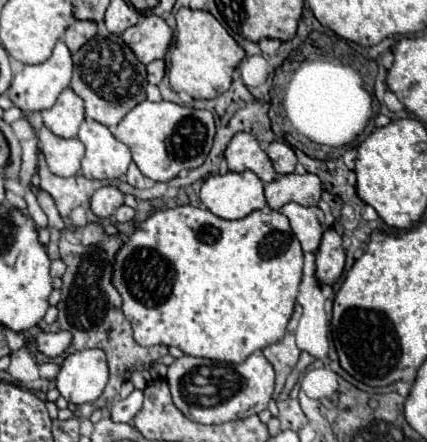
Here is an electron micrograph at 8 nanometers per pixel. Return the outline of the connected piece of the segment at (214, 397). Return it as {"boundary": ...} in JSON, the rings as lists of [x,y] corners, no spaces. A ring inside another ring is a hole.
{"boundary":[[[252,354],[242,364],[182,356],[168,368],[166,382],[170,386],[176,408],[184,416],[200,424],[224,424],[260,414],[268,408],[274,392],[274,368],[262,354]]]}

